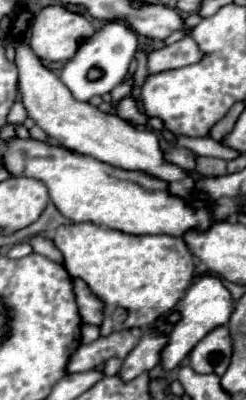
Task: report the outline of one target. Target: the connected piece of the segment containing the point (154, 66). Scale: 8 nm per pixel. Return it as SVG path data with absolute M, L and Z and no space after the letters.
M184 36L182 40L174 42L172 46L164 46L160 50L152 50L148 54L148 74L158 74L164 70L184 68L190 64L196 64L202 58L200 48L192 40L192 36Z

